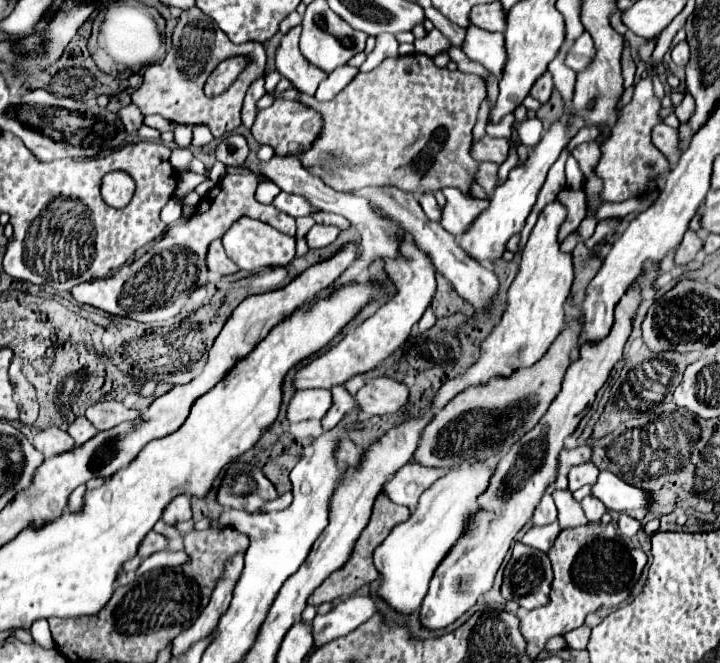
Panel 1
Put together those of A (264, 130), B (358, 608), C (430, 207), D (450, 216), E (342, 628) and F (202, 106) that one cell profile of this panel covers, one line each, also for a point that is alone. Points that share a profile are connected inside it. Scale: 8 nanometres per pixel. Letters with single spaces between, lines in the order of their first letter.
A
B E
C
D
F

